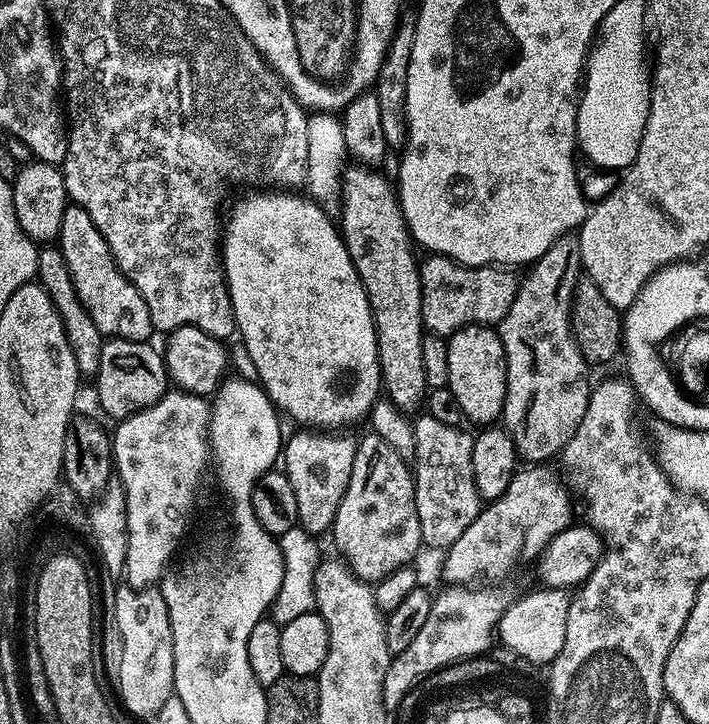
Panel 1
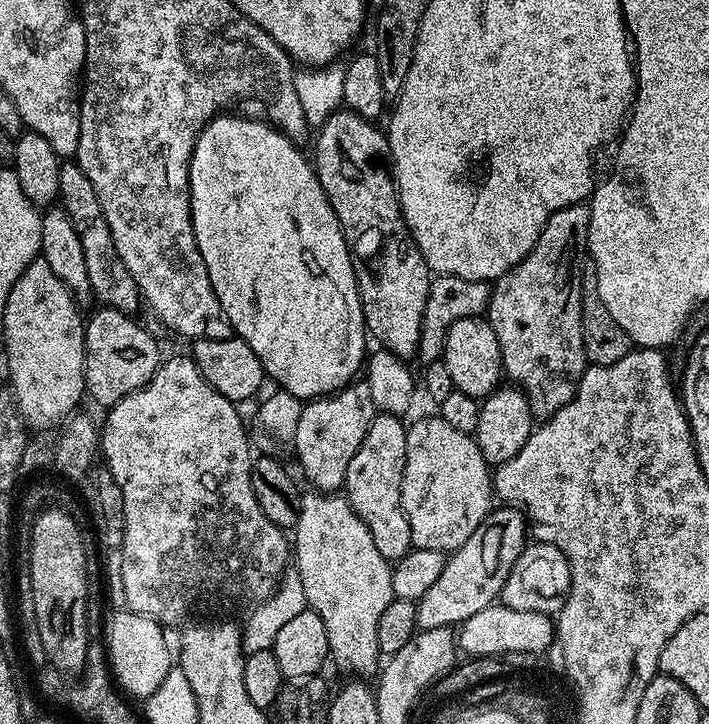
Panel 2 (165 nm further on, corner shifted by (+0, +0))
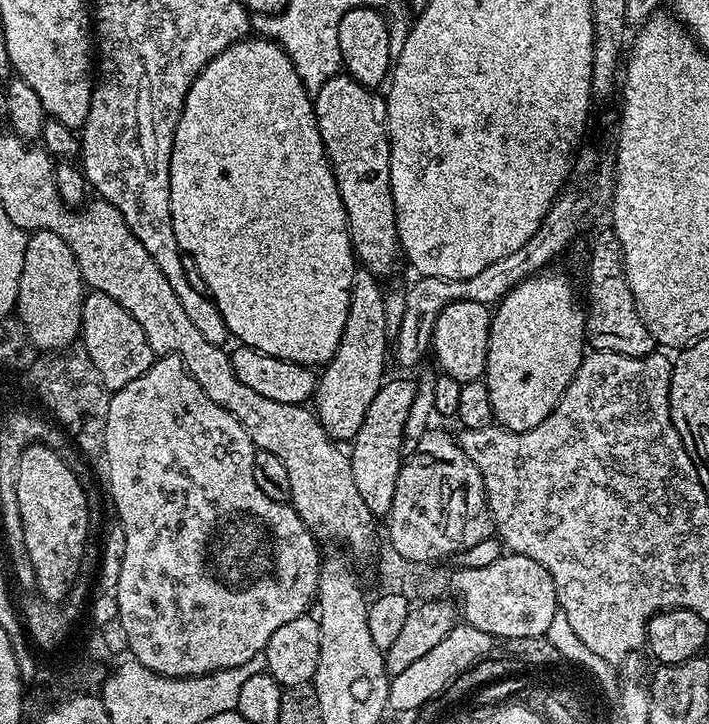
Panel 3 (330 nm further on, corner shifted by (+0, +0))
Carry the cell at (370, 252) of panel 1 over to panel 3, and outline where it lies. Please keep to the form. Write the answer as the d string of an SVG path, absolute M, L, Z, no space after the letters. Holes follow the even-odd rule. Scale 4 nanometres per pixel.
M337 74L330 77L314 93L316 125L324 143L328 165L336 179L336 185L342 198L342 206L348 219L348 233L352 239L352 250L356 259L377 278L385 278L402 264L400 239L396 229L394 198L390 186L390 154L392 144L388 141L388 101L379 91L362 86L353 76Z

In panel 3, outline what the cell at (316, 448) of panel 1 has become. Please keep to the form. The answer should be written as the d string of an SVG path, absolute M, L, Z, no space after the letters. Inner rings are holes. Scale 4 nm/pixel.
M357 267L348 292L350 306L342 342L338 342L334 358L323 365L316 382L314 411L326 434L337 442L350 442L358 434L362 418L366 418L366 410L374 402L374 394L378 394L386 379L384 363L390 360L390 337L386 326L385 289L380 284L373 272Z

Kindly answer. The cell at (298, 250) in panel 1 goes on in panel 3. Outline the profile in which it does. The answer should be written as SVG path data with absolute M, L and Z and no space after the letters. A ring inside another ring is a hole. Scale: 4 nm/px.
M267 38L252 39L237 40L229 48L222 50L222 54L209 60L208 65L194 78L186 94L184 109L174 130L174 142L170 154L170 214L174 222L174 234L181 252L190 257L199 283L215 300L229 333L235 339L237 336L240 339L237 341L241 345L256 348L274 358L282 358L295 364L323 366L334 358L338 342L342 342L342 330L346 326L346 314L350 306L348 292L352 289L352 279L358 261L352 250L346 210L342 206L340 191L332 167L328 165L324 143L316 125L313 97L304 87L302 78L298 78L294 62L290 62L290 58L276 41Z

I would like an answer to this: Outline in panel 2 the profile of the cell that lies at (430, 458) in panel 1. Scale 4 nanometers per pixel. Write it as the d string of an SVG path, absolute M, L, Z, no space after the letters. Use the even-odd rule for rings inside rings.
M440 415L424 416L409 423L407 429L402 510L410 522L412 547L451 554L492 511L493 473L475 439L462 430L454 430Z

